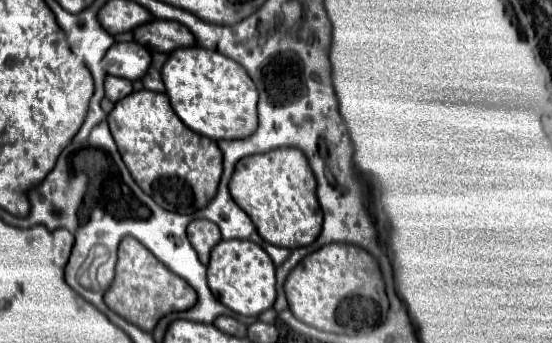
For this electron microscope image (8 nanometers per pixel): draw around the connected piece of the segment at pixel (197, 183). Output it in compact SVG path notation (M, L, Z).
M147 89L135 91L129 97L115 103L115 109L109 113L107 121L109 121L113 139L119 147L119 153L121 153L127 169L131 171L137 185L149 197L153 197L153 201L157 205L161 205L167 211L175 211L175 213L183 213L183 215L189 215L189 213L199 211L209 205L209 201L217 193L217 185L219 185L221 173L223 173L221 149L213 139L199 135L199 133L191 131L185 123L181 123L181 119L173 113L165 93L155 93L155 91L147 91Z

